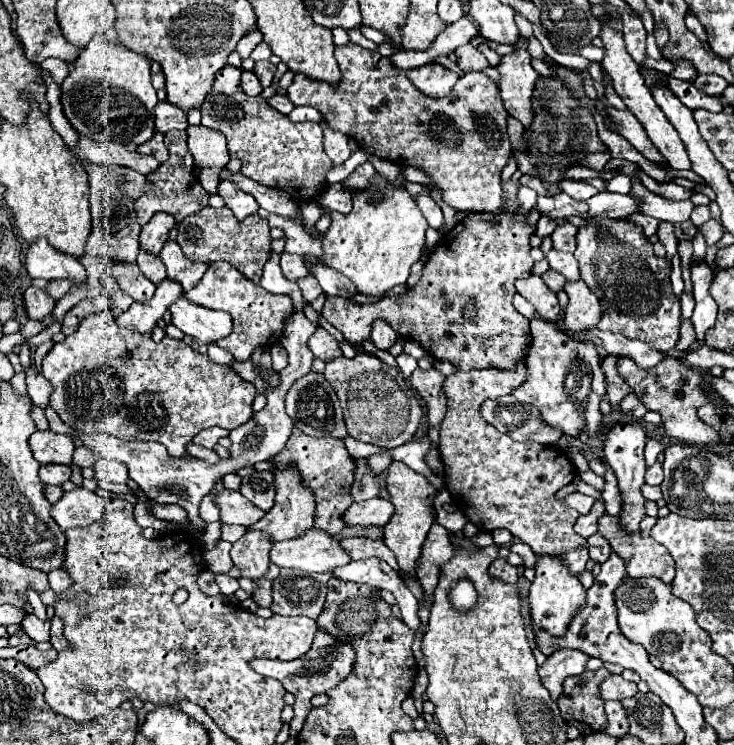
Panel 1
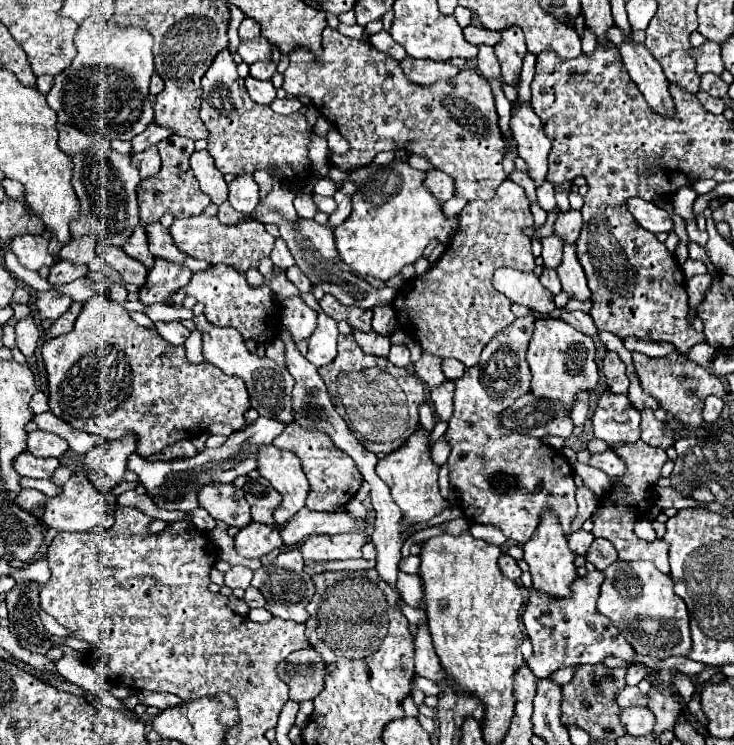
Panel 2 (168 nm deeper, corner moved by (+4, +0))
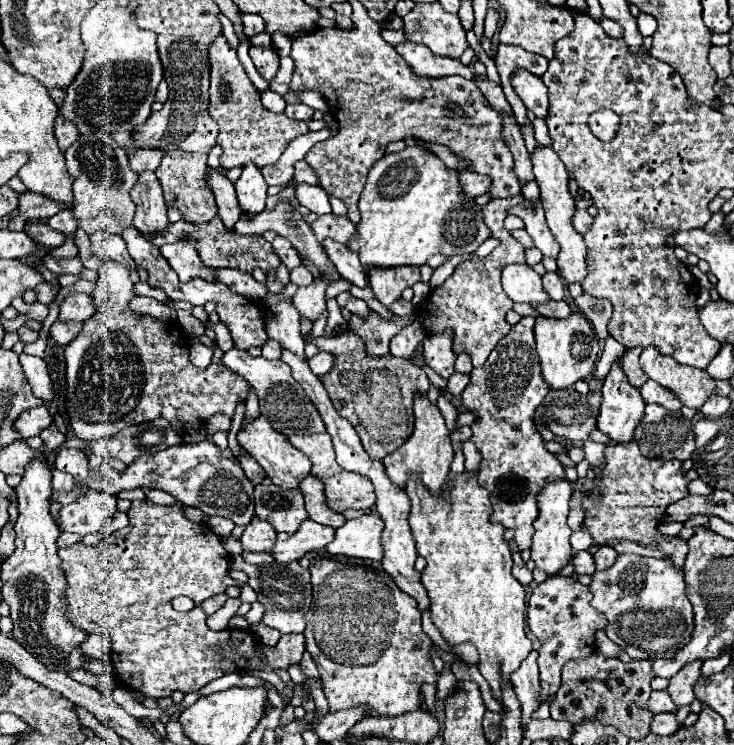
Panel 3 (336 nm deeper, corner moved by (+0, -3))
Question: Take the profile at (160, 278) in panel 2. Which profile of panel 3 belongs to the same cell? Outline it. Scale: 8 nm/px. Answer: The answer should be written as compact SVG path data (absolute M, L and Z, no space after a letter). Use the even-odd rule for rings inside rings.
M195 243L163 245L161 255L167 259L167 263L177 273L181 283L187 283L199 275L203 275L205 281L215 281L215 277L211 277L211 269L201 263L199 253L195 251Z

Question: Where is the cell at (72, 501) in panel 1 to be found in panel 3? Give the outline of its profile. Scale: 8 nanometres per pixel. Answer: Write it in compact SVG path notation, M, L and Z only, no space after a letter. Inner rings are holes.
M83 485L83 495L73 503L61 507L59 511L59 527L61 531L89 535L101 531L111 523L117 507L117 497L107 495L103 491L95 491Z

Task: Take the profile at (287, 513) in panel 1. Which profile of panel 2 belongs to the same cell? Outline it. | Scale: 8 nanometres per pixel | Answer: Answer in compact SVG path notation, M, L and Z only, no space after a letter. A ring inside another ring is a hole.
M273 444L259 448L257 460L257 472L283 496L281 506L275 510L275 524L277 528L283 528L289 518L305 508L309 482L301 470L301 460L293 452L275 448Z

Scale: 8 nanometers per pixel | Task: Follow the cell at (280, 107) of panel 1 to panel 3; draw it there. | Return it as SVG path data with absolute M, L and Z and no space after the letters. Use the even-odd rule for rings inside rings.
M287 105L287 109L285 109L285 115L287 117L291 117L291 119L303 119L303 121L309 121L311 117L313 117L313 109L311 107L307 107L307 105Z

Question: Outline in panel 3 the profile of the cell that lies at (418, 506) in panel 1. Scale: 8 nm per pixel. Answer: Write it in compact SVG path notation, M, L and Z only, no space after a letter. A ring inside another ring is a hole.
M419 397L419 401L415 401L413 405L415 411L415 431L413 435L393 453L389 453L383 459L387 477L401 489L405 489L407 481L411 479L411 475L415 475L429 491L431 495L439 495L443 489L443 483L447 479L449 473L449 465L453 461L453 447L451 447L451 439L449 439L449 429L445 427L443 415L439 413L437 405L431 405L427 401L427 397Z

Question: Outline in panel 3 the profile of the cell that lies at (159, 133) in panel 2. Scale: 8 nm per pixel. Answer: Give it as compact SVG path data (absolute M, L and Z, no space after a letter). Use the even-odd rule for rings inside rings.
M137 149L135 155L129 155L129 165L133 171L141 173L141 171L155 171L161 163L163 151L161 149Z

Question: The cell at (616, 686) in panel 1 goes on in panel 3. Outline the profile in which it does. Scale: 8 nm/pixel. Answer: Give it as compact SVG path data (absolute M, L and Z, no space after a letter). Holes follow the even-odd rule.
M653 691L651 697L649 697L649 701L647 701L647 709L651 713L661 713L661 711L673 713L675 705L673 705L673 701L671 701L671 697L669 697L667 691Z

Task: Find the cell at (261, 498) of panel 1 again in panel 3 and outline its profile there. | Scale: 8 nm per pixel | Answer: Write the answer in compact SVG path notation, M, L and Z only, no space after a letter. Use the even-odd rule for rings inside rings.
M257 485L253 493L255 511L259 519L265 519L273 525L275 531L295 533L299 523L307 519L301 491L283 491L275 485Z

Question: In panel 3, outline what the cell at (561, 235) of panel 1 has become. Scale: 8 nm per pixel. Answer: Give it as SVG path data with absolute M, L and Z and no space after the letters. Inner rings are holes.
M575 211L575 215L573 215L573 227L575 227L575 231L577 233L581 233L581 235L585 235L585 231L591 227L591 223L593 223L593 217L587 213L587 211Z

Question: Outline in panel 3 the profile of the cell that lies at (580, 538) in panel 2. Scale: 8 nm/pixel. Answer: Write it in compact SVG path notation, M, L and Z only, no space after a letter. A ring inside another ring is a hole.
M577 551L573 555L573 567L579 575L583 573L595 573L595 561L593 561L593 555L589 551Z

